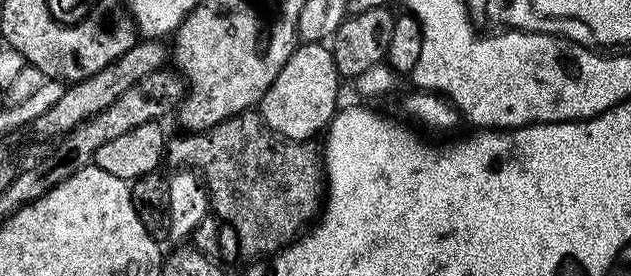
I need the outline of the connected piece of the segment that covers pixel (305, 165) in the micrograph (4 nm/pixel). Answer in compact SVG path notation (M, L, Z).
M227 120L220 123L220 125L215 126L213 130L206 132L182 132L179 133L179 138L171 137L167 141L166 149L164 151L164 158L167 163L171 162L171 167L174 168L193 168L195 171L203 172L202 170L207 170L210 173L210 182L208 178L208 190L212 195L212 210L213 213L218 213L220 217L227 218L229 225L233 229L237 230L240 236L240 248L242 249L242 254L247 257L247 259L254 260L259 256L270 256L275 253L279 248L287 245L319 213L320 207L323 205L324 198L324 170L320 165L320 158L313 154L309 150L309 145L306 144L278 144L282 146L273 146L270 142L265 142L256 131L250 126L245 126L244 123L238 122L242 120Z

